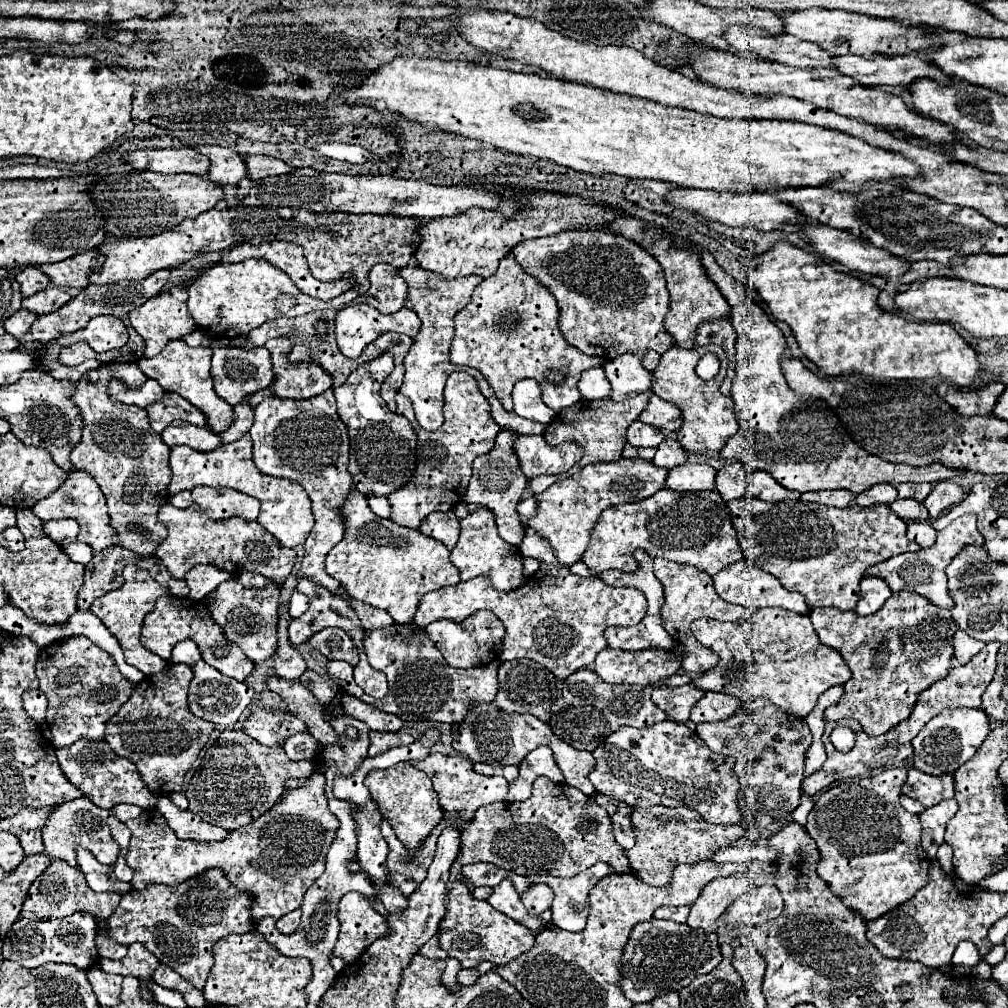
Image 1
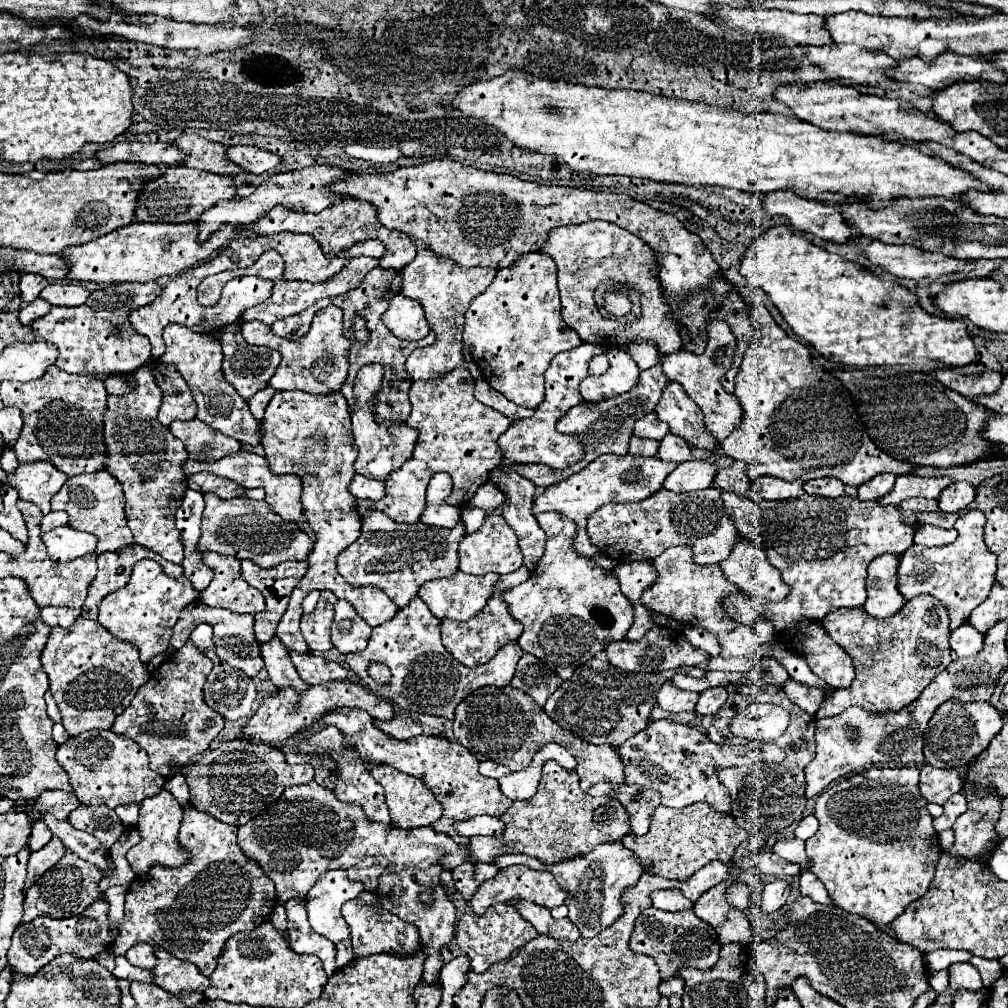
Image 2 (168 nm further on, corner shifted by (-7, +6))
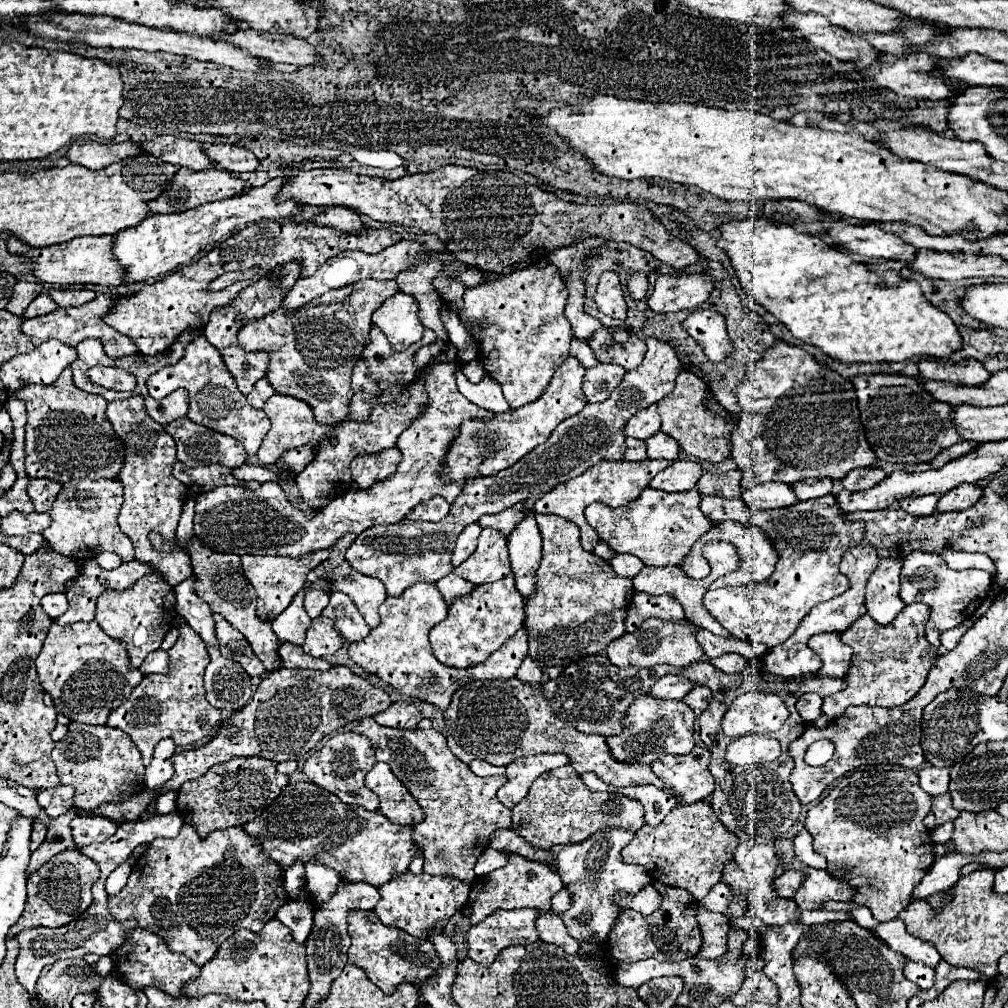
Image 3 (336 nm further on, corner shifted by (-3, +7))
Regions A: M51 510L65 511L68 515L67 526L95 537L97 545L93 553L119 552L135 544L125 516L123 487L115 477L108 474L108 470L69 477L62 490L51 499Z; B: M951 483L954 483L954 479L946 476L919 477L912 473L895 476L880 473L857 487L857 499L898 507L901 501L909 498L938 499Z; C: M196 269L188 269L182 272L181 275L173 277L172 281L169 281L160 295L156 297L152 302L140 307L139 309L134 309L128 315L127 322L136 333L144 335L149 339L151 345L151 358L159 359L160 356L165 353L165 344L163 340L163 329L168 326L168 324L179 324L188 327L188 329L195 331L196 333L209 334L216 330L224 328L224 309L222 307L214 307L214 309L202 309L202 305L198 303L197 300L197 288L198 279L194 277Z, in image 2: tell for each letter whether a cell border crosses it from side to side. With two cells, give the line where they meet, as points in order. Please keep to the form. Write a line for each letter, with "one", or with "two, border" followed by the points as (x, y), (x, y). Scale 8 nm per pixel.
A: one
B: two, border (896, 476), (893, 487), (877, 501)
C: one

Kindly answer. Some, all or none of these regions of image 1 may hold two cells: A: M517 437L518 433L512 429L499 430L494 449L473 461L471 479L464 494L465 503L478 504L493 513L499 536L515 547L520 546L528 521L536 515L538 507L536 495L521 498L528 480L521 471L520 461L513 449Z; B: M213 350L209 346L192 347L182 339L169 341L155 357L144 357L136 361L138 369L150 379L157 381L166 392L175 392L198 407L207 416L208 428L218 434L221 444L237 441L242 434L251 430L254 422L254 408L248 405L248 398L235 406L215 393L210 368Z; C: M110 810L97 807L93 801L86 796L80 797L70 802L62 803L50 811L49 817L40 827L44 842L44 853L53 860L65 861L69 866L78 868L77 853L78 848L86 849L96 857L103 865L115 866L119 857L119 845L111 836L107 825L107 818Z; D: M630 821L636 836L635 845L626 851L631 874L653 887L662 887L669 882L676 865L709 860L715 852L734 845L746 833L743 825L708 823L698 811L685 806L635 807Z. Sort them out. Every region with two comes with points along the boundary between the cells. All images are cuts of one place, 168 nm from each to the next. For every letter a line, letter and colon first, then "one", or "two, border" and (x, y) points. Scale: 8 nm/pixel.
A: two, border (521, 498), (515, 508), (524, 529)
B: two, border (234, 406), (231, 422), (217, 433)
C: one
D: one

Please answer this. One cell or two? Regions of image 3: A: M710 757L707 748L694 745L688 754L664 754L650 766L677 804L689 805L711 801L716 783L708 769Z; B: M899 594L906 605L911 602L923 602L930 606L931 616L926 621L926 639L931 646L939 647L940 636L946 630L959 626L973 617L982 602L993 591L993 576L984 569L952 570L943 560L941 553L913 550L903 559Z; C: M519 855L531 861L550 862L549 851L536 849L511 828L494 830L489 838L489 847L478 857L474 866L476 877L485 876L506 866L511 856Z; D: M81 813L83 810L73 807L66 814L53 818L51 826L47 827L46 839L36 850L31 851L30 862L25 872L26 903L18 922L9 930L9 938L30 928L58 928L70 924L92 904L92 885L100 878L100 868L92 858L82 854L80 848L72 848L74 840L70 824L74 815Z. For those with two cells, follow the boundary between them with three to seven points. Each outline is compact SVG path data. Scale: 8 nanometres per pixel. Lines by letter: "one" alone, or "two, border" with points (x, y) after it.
A: one
B: one
C: two, border (489, 847), (510, 851), (515, 854)
D: two, border (71, 848), (69, 847), (57, 853), (27, 877)

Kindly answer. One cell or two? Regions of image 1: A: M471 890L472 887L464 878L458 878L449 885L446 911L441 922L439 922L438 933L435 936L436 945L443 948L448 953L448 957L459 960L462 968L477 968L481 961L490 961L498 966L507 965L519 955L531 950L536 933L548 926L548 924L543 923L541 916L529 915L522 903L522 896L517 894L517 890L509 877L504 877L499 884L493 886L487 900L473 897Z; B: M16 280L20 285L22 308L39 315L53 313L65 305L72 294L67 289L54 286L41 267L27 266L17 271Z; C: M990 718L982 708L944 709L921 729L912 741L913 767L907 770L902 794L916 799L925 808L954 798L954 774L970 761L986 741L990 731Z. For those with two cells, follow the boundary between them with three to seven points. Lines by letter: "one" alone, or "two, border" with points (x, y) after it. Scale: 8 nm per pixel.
A: two, border (485, 900), (510, 916), (535, 933)
B: two, border (52, 285), (38, 291), (24, 297)
C: two, border (912, 767), (928, 774), (940, 775), (950, 773), (953, 775)

